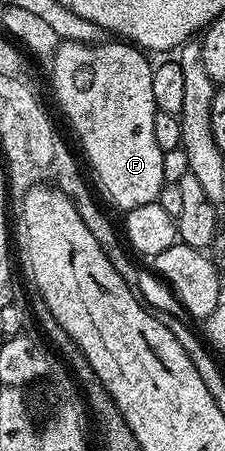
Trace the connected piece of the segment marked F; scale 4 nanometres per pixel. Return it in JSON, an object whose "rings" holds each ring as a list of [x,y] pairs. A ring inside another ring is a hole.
{"rings":[[[106,40],[99,41],[97,44],[88,42],[62,42],[52,55],[50,66],[50,82],[54,85],[54,98],[58,101],[60,109],[66,113],[66,118],[70,121],[70,126],[74,129],[74,134],[78,137],[78,142],[82,145],[82,150],[86,153],[86,158],[90,161],[90,170],[94,173],[94,178],[98,181],[98,186],[102,189],[102,194],[114,206],[119,206],[122,212],[132,208],[140,208],[140,204],[152,204],[158,201],[160,188],[166,185],[164,176],[164,154],[160,144],[156,144],[156,132],[152,128],[154,119],[154,101],[152,100],[152,72],[154,66],[149,62],[147,55],[139,47],[126,40]]]}

